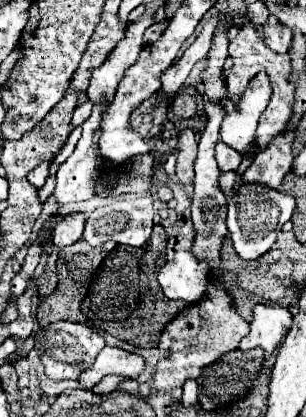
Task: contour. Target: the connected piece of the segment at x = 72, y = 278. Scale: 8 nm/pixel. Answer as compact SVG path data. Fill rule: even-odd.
M79 240L73 246L67 246L67 248L59 250L59 258L57 258L57 288L53 290L53 294L43 296L39 300L39 306L37 306L37 322L39 322L39 326L47 326L47 324L53 324L53 322L59 322L59 320L87 322L87 318L81 312L81 302L87 296L89 280L97 272L97 268L103 262L103 258L115 246L117 246L115 242L107 242L101 248L91 248L87 242Z

